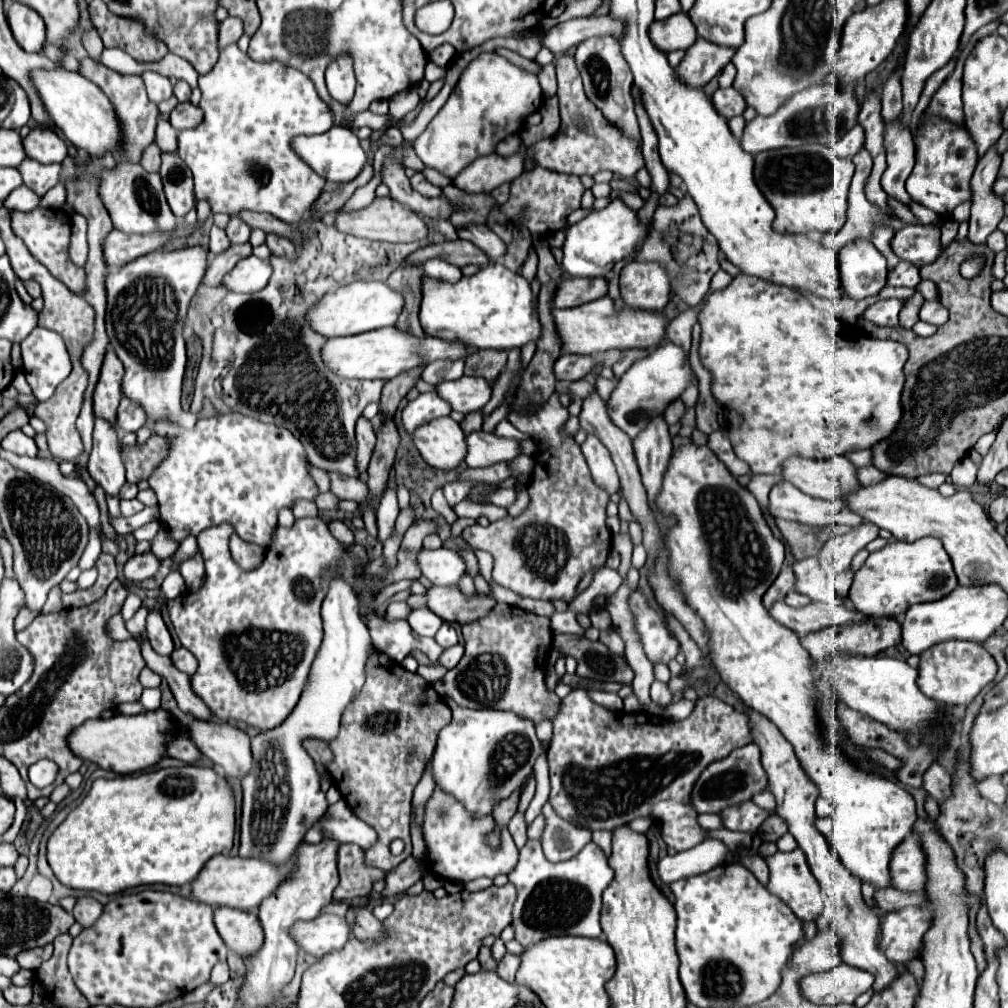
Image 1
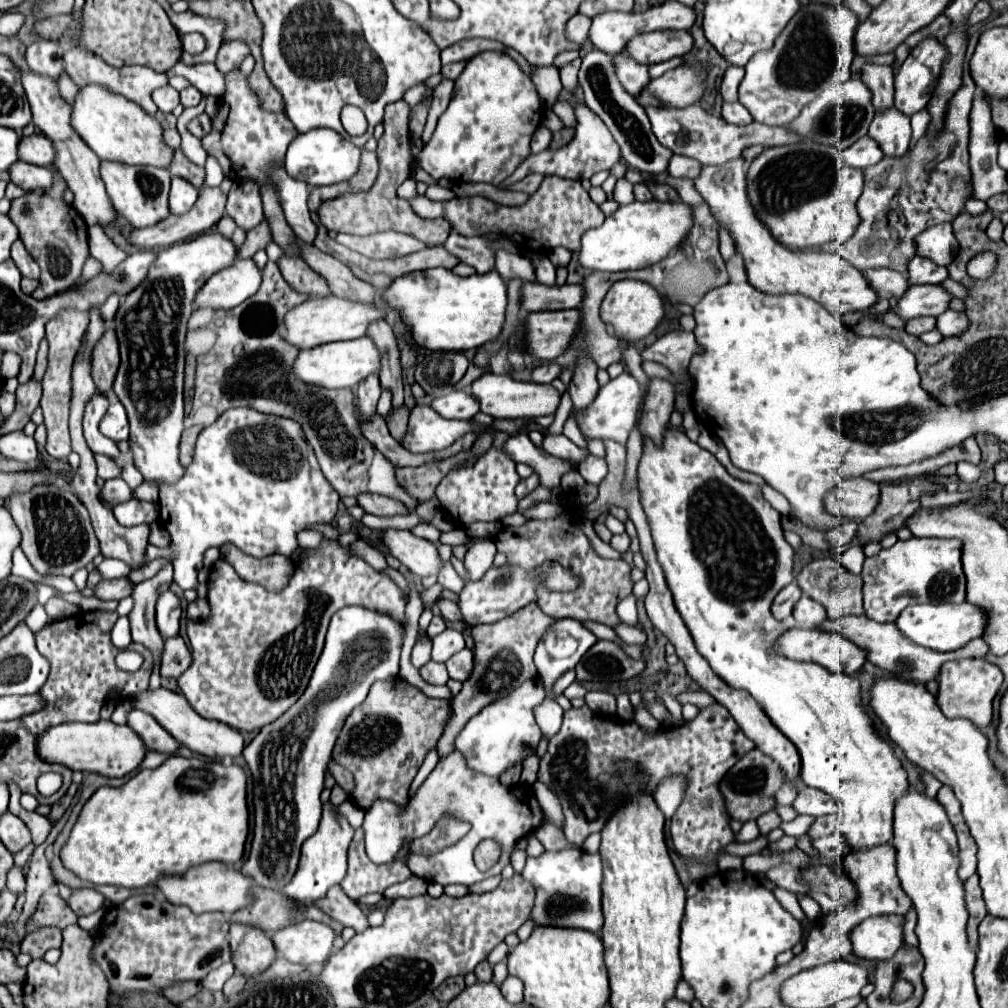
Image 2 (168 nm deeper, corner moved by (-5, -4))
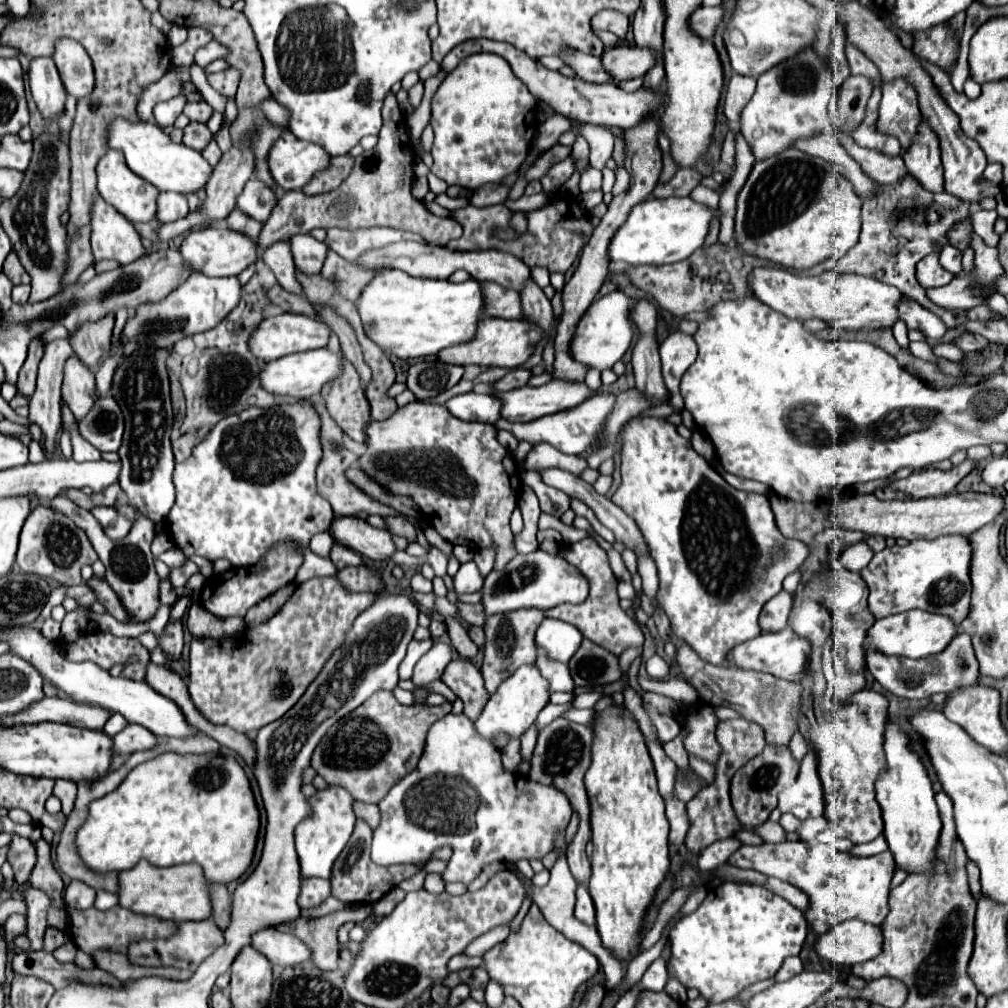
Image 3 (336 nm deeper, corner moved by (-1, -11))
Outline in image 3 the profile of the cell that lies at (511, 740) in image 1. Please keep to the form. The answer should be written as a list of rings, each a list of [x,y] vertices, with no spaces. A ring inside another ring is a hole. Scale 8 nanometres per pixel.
[[[535,665],[519,667],[519,671],[515,671],[515,675],[511,675],[511,679],[503,681],[501,687],[495,691],[495,695],[491,695],[491,699],[483,707],[479,719],[475,721],[475,729],[489,743],[493,743],[497,739],[497,735],[505,735],[509,741],[521,739],[521,735],[533,725],[533,721],[537,719],[537,713],[545,707],[547,701],[549,701],[547,681],[541,677],[539,669]]]

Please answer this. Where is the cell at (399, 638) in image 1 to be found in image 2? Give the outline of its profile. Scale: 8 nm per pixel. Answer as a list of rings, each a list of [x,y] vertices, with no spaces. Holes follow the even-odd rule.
[[[323,540],[315,556],[299,560],[289,586],[279,594],[267,592],[261,584],[241,580],[233,566],[229,566],[223,558],[215,562],[211,570],[211,584],[207,586],[211,616],[205,622],[187,624],[193,662],[177,682],[197,714],[205,716],[207,720],[223,722],[239,732],[261,730],[265,724],[271,724],[285,714],[301,698],[321,656],[329,620],[337,610],[359,604],[365,608],[379,608],[399,622],[403,622],[405,610],[403,592],[397,588],[397,584],[373,570],[365,560],[351,556],[349,550],[337,540]]]

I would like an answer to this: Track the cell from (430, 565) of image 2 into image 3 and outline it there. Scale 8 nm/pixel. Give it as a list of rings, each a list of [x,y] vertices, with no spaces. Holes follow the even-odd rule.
[[[357,517],[335,519],[331,523],[331,531],[341,545],[361,553],[371,561],[387,561],[393,557],[393,553],[397,553],[389,531],[371,527],[369,523]]]

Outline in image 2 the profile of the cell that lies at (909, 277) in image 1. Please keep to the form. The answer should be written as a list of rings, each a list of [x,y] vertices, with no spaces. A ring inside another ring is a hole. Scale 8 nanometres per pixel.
[[[915,256],[909,264],[909,282],[911,284],[939,284],[947,278],[947,268],[937,266],[935,262]]]

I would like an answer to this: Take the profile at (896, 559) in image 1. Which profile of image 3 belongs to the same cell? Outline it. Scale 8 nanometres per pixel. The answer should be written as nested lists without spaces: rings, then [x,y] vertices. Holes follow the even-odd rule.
[[[943,537],[933,541],[915,541],[905,547],[885,547],[881,553],[875,553],[873,559],[865,569],[859,571],[863,581],[869,587],[869,611],[875,619],[883,619],[887,615],[921,609],[927,613],[941,613],[955,619],[957,625],[967,617],[969,611],[969,595],[971,595],[971,581],[969,581],[969,561],[971,561],[971,547],[967,543],[967,537]]]

